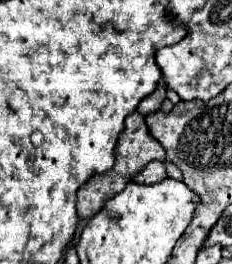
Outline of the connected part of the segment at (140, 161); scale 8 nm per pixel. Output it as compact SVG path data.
M136 110L126 118L126 126L118 138L116 144L116 162L114 168L104 172L104 174L94 174L86 184L82 184L82 188L78 190L78 198L76 198L76 208L78 208L78 216L80 218L92 218L106 200L110 200L110 196L116 196L118 192L122 192L122 188L134 178L134 172L140 172L150 160L160 160L164 162L164 148L162 144L150 134L148 126L146 126L146 118Z

